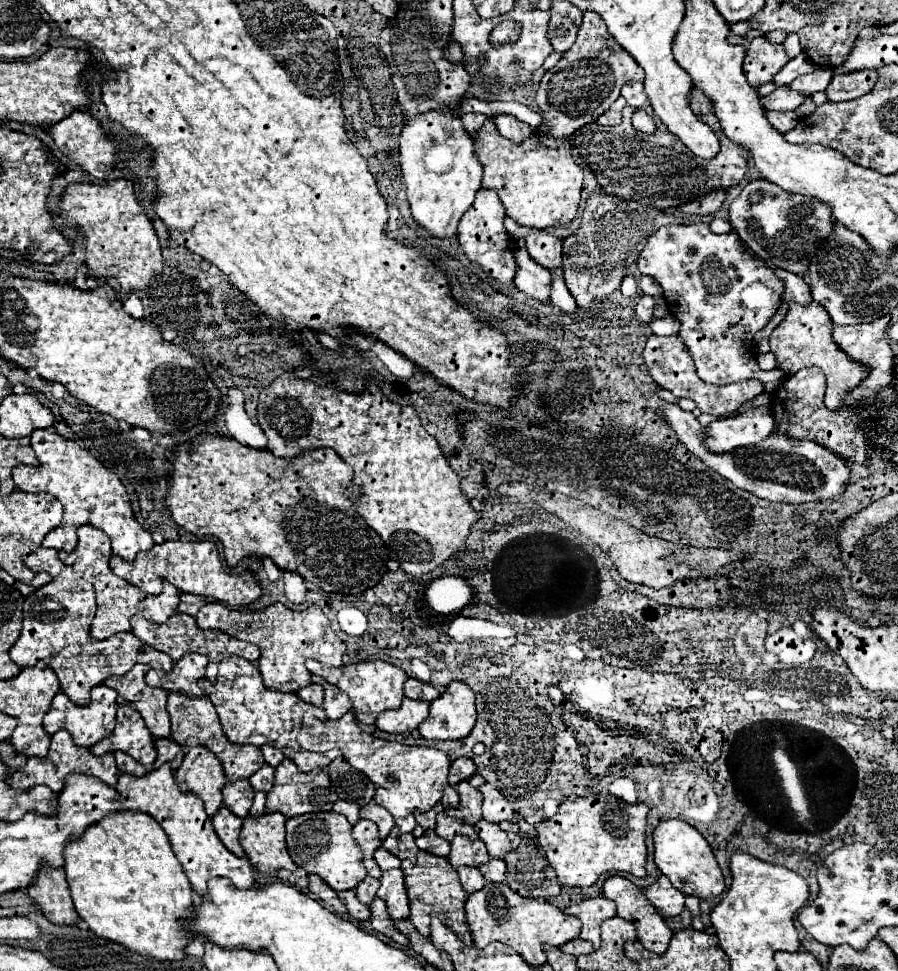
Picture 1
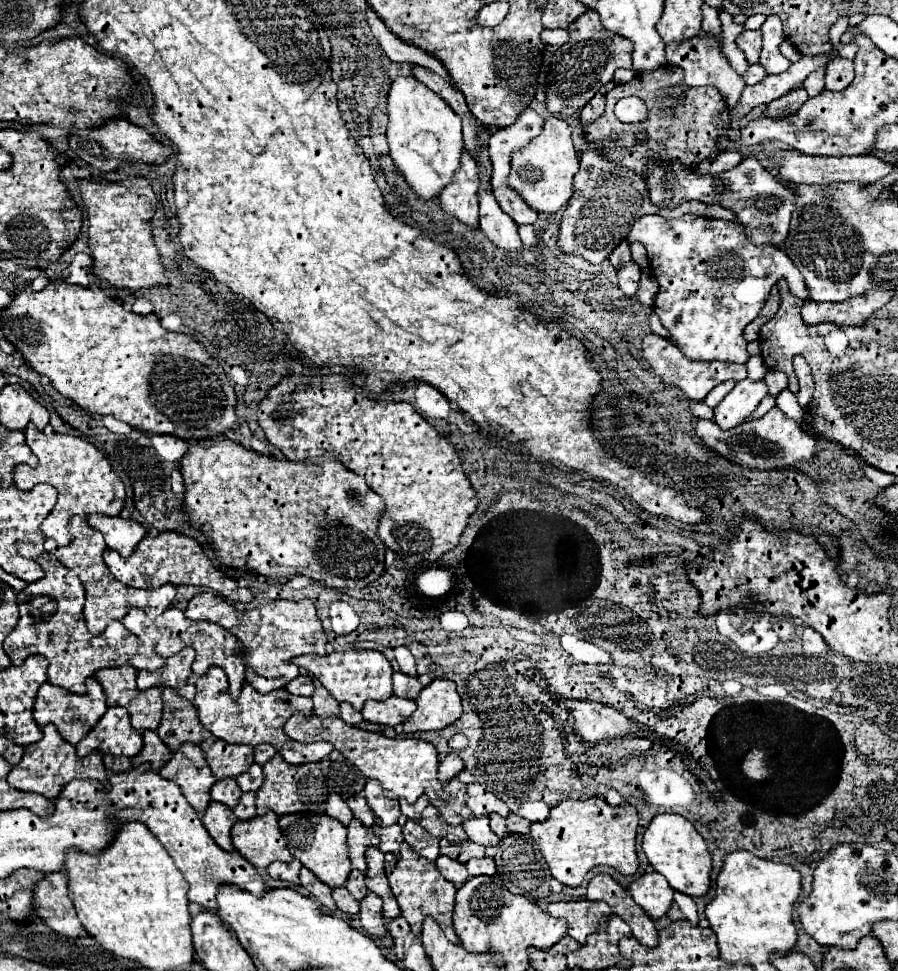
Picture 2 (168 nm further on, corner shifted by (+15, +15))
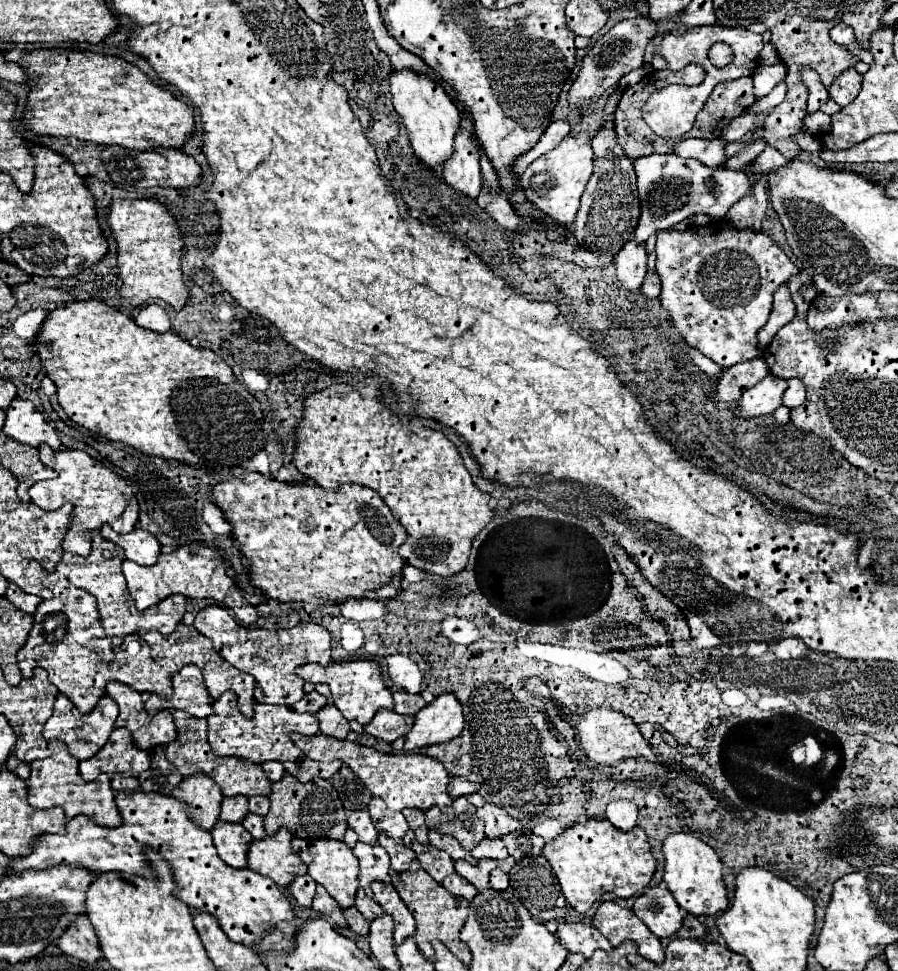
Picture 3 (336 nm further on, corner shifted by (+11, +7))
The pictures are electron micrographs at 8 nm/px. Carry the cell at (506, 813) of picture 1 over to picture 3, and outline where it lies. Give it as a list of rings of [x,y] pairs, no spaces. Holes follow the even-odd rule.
[[[486,803],[484,807],[476,809],[476,815],[478,815],[478,819],[484,821],[486,837],[492,837],[492,839],[522,829],[522,823],[518,819],[510,817],[502,807],[496,807],[492,803]]]

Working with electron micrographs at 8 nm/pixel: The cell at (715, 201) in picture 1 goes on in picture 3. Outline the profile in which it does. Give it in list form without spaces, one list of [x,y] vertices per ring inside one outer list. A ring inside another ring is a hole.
[[[764,139],[748,145],[744,151],[736,153],[734,157],[730,157],[730,159],[724,163],[724,169],[746,169],[762,151],[764,151]]]

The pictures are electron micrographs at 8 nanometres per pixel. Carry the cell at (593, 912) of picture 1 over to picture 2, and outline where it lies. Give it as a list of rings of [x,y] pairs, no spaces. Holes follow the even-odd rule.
[[[586,899],[572,901],[572,903],[548,903],[548,913],[552,917],[566,919],[568,935],[580,945],[584,945],[586,937],[598,931],[600,923],[612,915],[606,903],[592,903]]]

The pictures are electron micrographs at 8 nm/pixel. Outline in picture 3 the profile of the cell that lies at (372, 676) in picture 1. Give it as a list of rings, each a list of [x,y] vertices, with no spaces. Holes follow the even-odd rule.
[[[368,659],[336,661],[336,663],[330,663],[328,667],[322,667],[318,663],[306,663],[306,665],[300,665],[296,673],[310,683],[328,683],[332,691],[332,703],[342,711],[342,715],[348,721],[356,719],[358,723],[366,725],[368,721],[372,721],[378,709],[394,709],[392,691],[384,685],[384,677],[376,661],[368,661]]]

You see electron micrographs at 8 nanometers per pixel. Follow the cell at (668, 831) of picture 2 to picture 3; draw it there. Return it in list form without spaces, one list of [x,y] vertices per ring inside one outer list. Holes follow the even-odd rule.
[[[672,833],[664,839],[664,881],[674,899],[692,915],[716,915],[728,907],[728,895],[722,881],[722,863],[712,847],[688,833]]]

